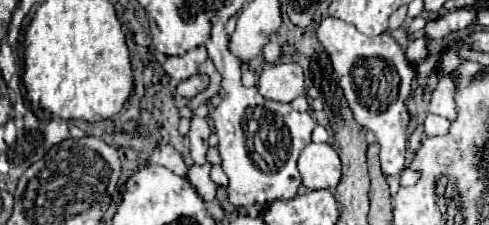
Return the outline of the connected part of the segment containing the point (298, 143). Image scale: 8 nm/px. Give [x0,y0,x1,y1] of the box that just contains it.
[206,20,316,206]

